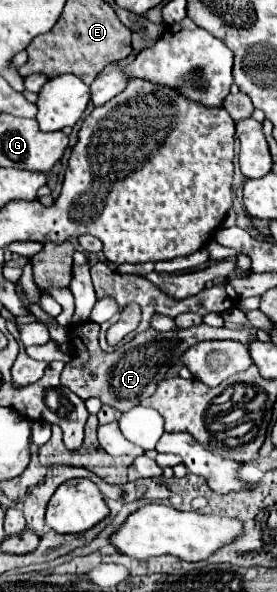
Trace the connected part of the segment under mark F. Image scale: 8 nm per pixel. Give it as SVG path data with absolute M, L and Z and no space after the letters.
M87 320L81 324L69 324L69 344L71 344L71 360L61 372L61 384L73 390L81 400L87 400L91 396L99 398L103 404L97 418L99 424L109 424L121 418L121 412L127 412L141 404L141 400L149 398L157 382L161 382L171 366L179 362L183 352L191 348L197 342L203 340L239 340L239 342L251 342L253 336L251 332L245 330L231 330L231 328L213 328L207 324L191 326L185 330L169 330L169 332L159 332L155 328L147 328L147 332L139 332L133 340L125 342L119 352L107 354L99 348L97 342L97 332L99 324Z

